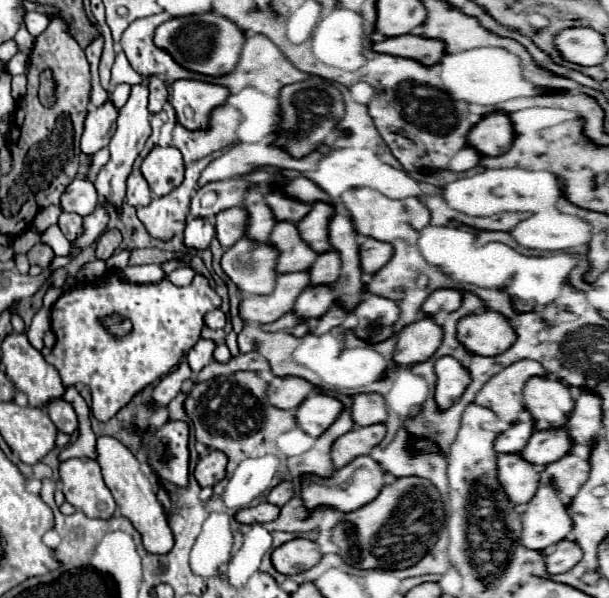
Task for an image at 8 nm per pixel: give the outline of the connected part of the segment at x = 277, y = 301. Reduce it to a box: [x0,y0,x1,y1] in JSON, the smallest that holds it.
[239,270,309,324]

